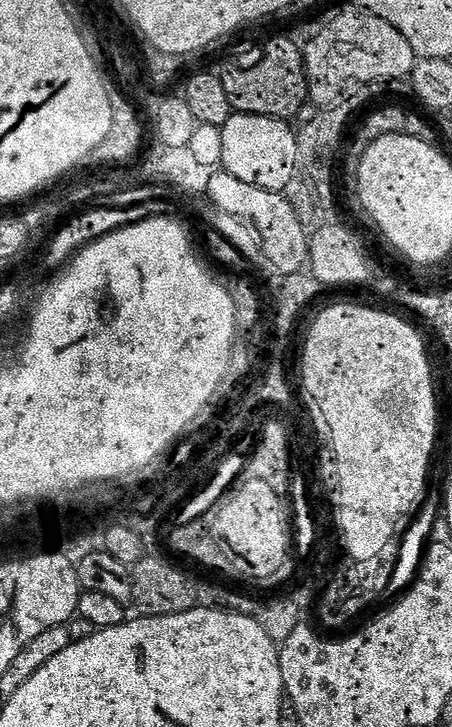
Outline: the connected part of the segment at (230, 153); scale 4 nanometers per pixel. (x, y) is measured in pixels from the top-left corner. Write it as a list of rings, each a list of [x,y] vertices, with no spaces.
[[[245,112],[232,114],[220,129],[220,161],[223,171],[238,178],[240,182],[262,190],[283,193],[292,175],[298,172],[296,133],[286,120],[269,116],[255,116]]]

